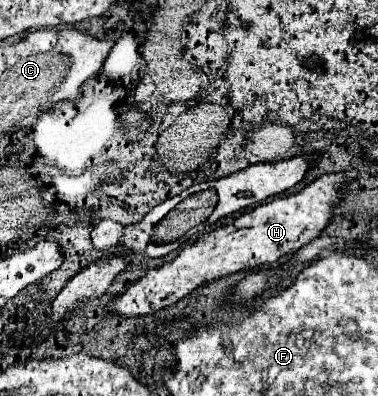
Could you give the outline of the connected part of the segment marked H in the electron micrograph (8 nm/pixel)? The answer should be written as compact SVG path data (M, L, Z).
M349 171L347 175L323 175L321 179L315 179L295 195L277 197L269 203L261 203L255 209L237 217L233 223L217 227L211 233L205 233L195 245L185 247L177 259L165 263L163 267L147 271L147 275L133 283L121 297L109 301L109 313L117 313L123 317L153 313L173 305L205 281L241 269L251 269L261 263L275 263L285 255L293 255L297 249L307 245L313 237L317 237L323 231L323 227L331 219L331 203L337 201L335 193L339 185L355 177L355 171Z

